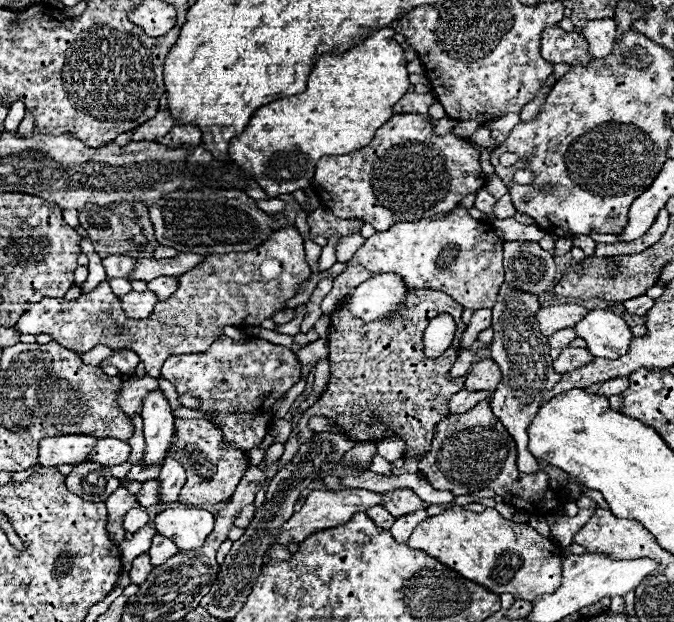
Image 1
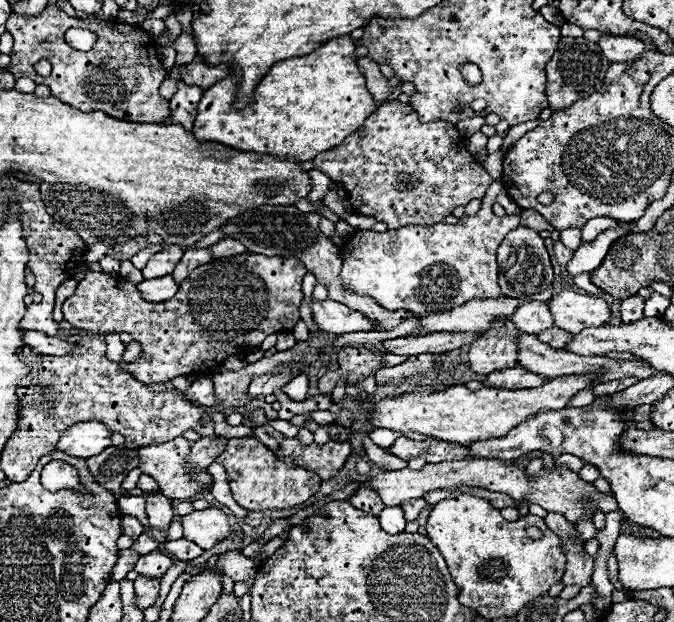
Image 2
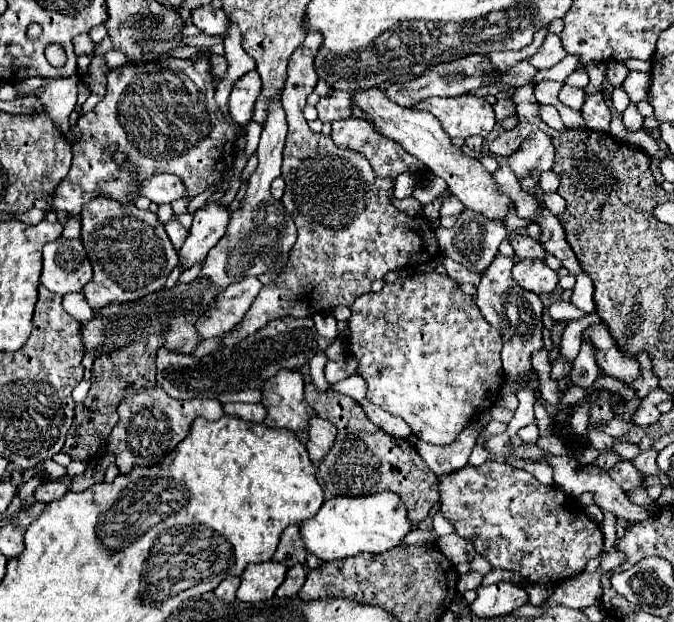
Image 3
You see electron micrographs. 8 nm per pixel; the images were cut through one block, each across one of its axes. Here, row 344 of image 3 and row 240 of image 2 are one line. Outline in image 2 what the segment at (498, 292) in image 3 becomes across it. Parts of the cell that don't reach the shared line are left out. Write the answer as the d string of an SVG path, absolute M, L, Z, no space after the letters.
M524 226L510 230L498 248L498 266L500 266L498 286L502 288L504 296L510 298L530 296L542 302L548 302L552 298L554 272L552 272L548 250L544 246L544 240L538 236L538 232Z

